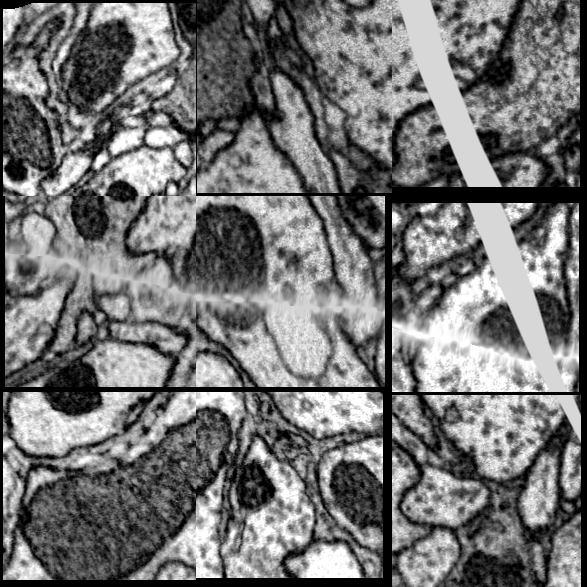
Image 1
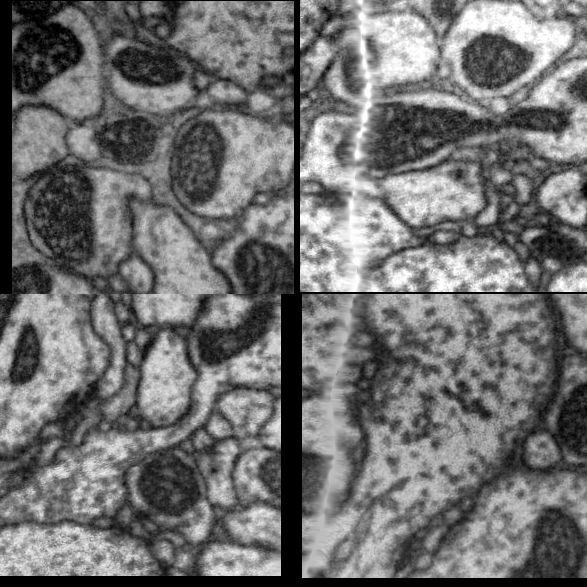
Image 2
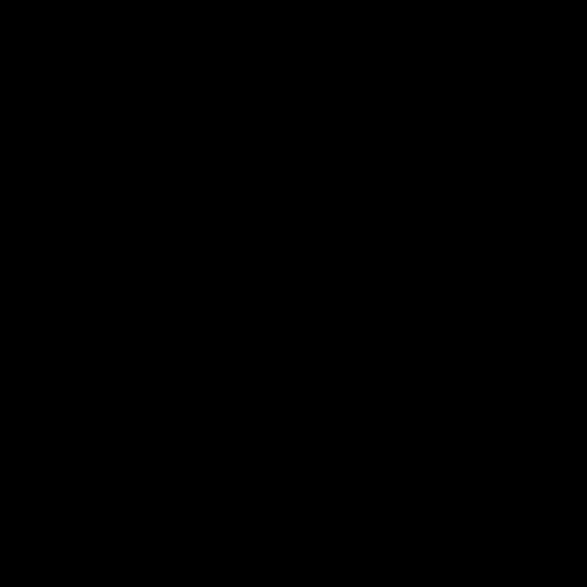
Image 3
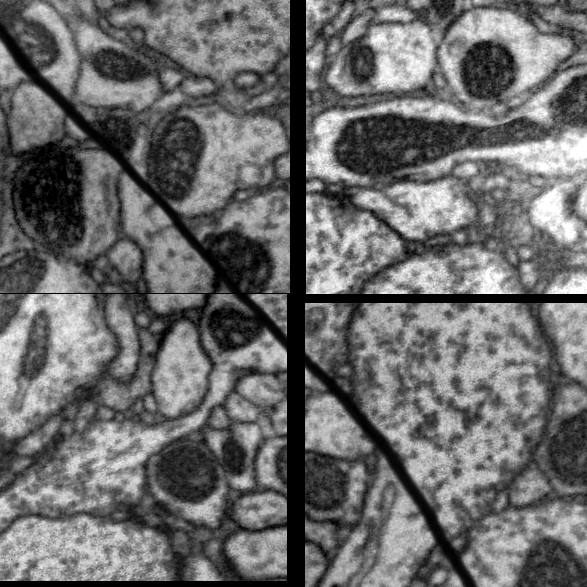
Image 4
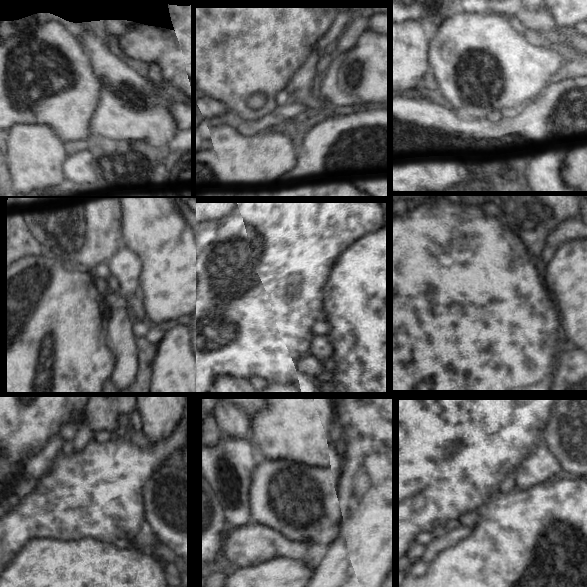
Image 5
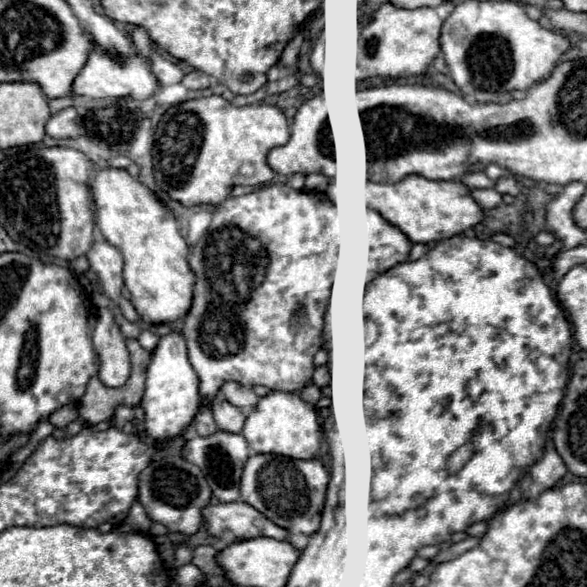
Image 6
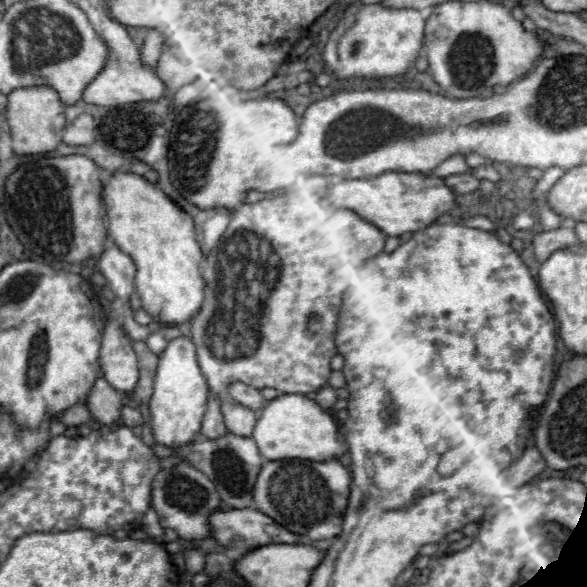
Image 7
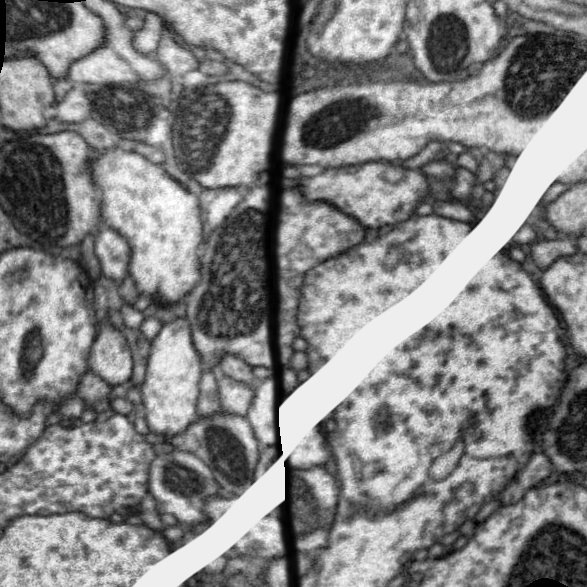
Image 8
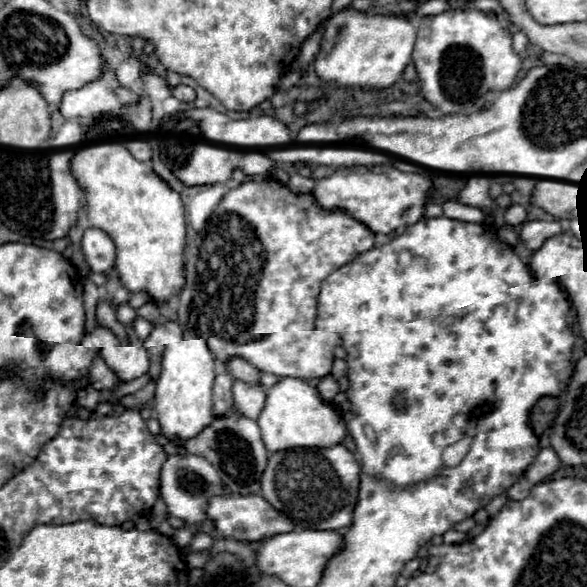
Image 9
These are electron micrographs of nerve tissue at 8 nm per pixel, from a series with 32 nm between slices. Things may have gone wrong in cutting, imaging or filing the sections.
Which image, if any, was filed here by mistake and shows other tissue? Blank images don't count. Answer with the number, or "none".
1

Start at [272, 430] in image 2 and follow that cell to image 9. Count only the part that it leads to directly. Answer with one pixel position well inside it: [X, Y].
[294, 415]

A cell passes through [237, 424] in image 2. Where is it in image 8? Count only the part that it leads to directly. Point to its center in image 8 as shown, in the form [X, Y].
[236, 368]

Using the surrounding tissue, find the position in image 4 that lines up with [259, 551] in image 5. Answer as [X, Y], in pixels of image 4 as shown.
[263, 515]

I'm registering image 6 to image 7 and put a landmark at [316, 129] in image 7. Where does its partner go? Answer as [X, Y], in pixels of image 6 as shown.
[308, 129]

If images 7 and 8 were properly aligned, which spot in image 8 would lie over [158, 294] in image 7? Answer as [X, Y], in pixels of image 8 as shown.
[154, 278]

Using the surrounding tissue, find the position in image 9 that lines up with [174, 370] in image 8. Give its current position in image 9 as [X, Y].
[188, 372]

